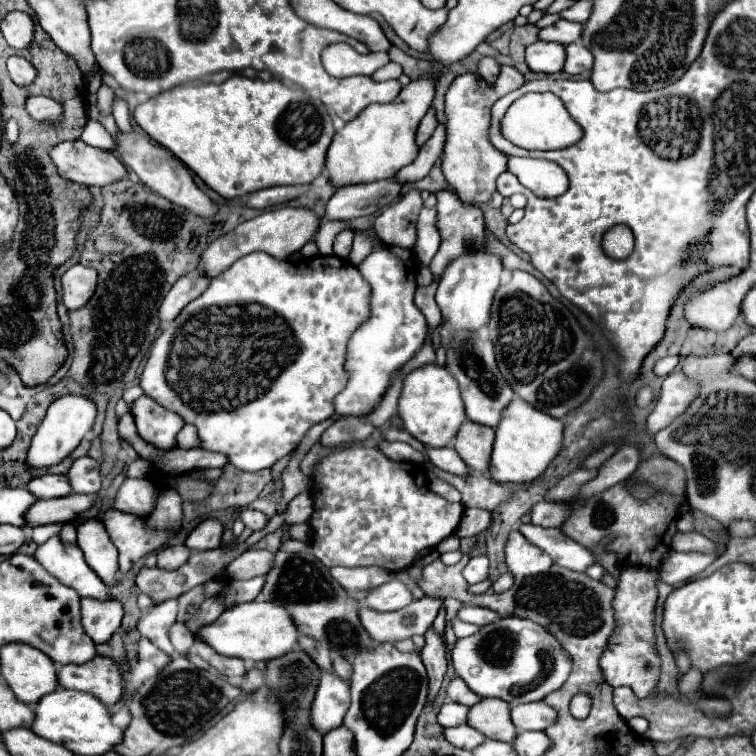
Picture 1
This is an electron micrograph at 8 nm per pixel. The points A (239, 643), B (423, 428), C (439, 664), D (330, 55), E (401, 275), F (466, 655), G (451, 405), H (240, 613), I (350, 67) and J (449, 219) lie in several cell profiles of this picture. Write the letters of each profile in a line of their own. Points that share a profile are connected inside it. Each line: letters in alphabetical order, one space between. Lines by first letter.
A H
B G
C
D I
E
F
J

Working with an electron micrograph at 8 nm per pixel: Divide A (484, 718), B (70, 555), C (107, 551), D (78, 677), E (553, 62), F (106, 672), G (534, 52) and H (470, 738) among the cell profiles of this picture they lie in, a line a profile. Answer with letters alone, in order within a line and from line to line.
A
B
C
D F
E G
H

